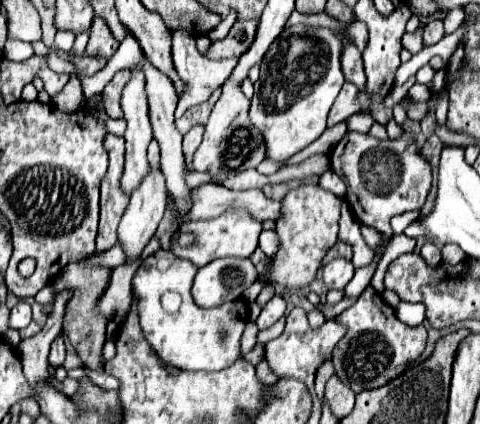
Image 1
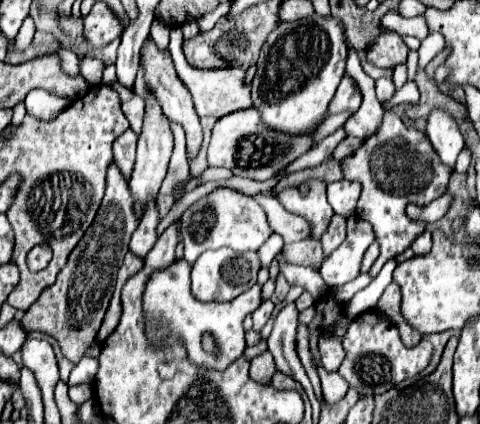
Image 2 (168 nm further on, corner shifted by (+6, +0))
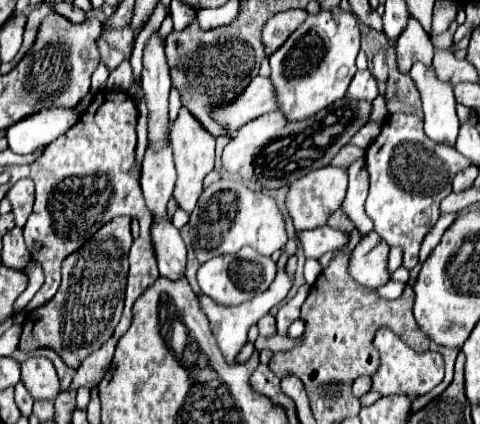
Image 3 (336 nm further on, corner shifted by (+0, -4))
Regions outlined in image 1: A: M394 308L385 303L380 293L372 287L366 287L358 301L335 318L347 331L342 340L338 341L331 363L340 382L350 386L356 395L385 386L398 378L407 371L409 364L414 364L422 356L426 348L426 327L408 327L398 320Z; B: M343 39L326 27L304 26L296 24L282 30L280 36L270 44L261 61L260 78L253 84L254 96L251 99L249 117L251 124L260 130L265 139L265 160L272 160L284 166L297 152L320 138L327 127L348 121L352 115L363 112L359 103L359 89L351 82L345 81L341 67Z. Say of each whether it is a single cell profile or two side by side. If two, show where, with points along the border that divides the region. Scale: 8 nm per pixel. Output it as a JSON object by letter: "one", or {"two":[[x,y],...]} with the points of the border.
{"A":"one","B":{"two":[[345,81],[341,85],[326,116],[327,126]]}}

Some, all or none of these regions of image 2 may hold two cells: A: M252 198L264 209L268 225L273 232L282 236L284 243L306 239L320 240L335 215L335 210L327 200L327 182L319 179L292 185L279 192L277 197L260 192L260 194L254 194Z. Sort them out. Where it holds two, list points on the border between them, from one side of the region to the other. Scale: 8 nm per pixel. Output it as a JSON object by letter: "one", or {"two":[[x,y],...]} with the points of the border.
{"A":{"two":[[277,197],[277,200],[286,209],[299,215],[308,224],[309,238]]}}

